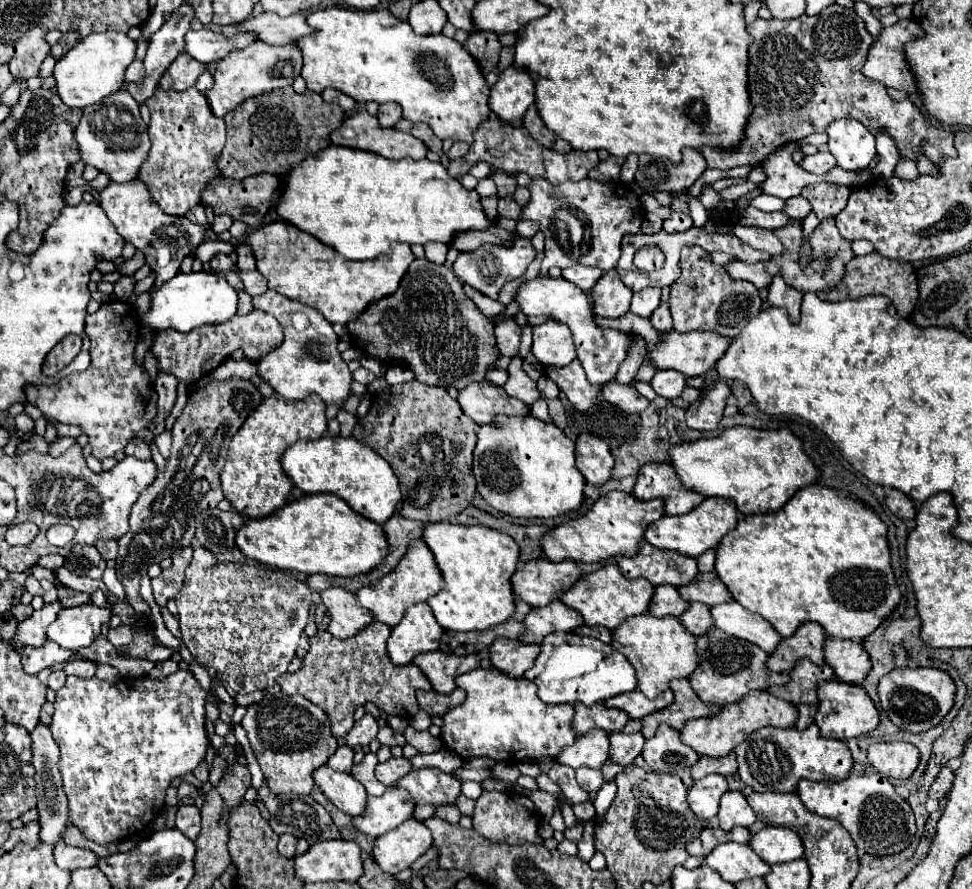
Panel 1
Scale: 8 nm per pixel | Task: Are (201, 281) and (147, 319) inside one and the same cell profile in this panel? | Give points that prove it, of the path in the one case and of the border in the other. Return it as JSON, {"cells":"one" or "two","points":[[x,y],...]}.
{"cells":"one","points":[[198,284]]}

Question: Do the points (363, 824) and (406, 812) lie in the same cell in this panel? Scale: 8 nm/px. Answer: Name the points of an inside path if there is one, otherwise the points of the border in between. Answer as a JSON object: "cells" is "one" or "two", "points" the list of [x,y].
{"cells":"one","points":[[373,829]]}

